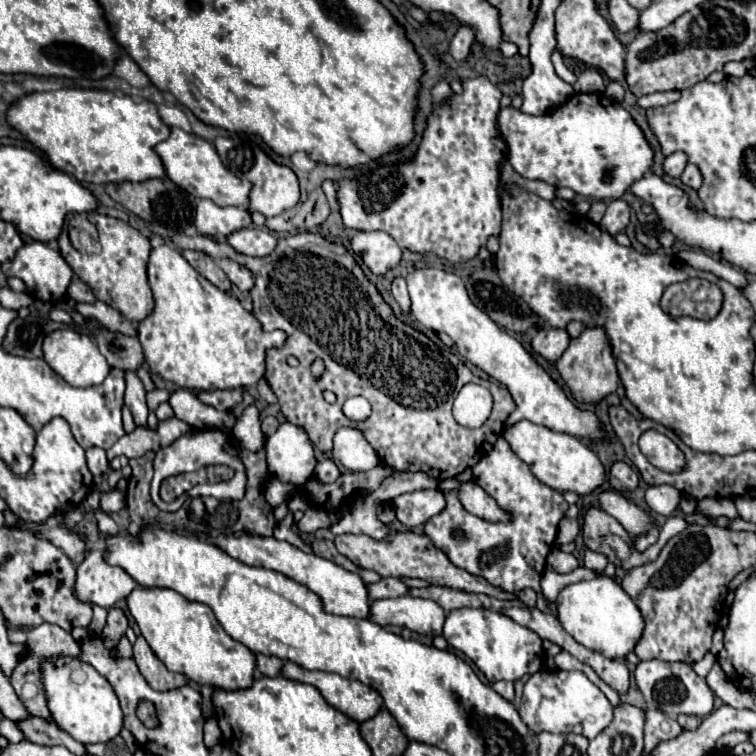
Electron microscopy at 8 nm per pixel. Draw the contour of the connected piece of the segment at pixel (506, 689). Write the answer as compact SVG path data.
M496 682L496 684L492 684L492 688L494 688L502 698L506 698L508 702L514 702L514 684L512 684L512 682Z

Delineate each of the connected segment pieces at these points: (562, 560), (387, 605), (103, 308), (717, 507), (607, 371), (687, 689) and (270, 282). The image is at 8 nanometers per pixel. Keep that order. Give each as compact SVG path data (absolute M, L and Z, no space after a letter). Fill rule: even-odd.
M552 548L552 552L548 554L548 560L546 560L546 566L554 572L572 572L578 566L578 560L572 554Z
M398 596L386 600L374 600L370 604L370 616L374 624L386 626L406 626L412 632L424 636L438 636L442 632L446 614L434 600L414 598L414 596Z
M92 302L92 304L76 304L76 310L86 316L86 318L94 318L98 320L106 330L110 332L120 332L126 336L136 336L136 328L130 320L126 320L118 310L114 310L112 306L104 304L104 302Z
M702 498L698 500L698 508L696 512L704 514L708 520L716 520L718 516L728 516L728 518L736 518L736 506L730 498Z
M586 328L580 338L572 340L562 358L556 362L556 370L560 372L562 380L570 388L570 394L580 404L598 404L608 394L616 392L618 388L618 372L616 362L612 358L612 348L604 336L602 328Z
M642 660L634 670L634 680L638 690L642 692L646 706L662 710L668 716L678 714L694 714L708 716L714 710L714 692L708 688L706 680L700 678L690 664L684 662L662 662L662 660Z
M174 234L174 236L166 238L166 244L174 246L178 250L206 252L214 260L230 258L230 260L246 266L254 274L254 288L250 290L254 318L260 322L262 330L280 328L288 334L284 348L266 350L266 380L272 386L286 420L304 428L306 434L310 436L312 444L322 452L332 450L332 436L336 434L338 428L352 426L364 434L368 444L376 450L378 458L392 470L400 470L400 472L422 470L430 478L442 482L446 478L458 476L466 468L472 468L482 456L486 456L492 450L498 436L502 434L504 422L508 420L510 412L514 412L514 408L516 408L510 392L500 382L496 382L496 380L490 382L490 380L474 376L458 356L454 356L446 348L444 350L438 348L422 332L400 322L394 316L392 308L382 300L376 286L364 276L362 268L358 266L358 262L352 258L352 254L344 246L338 246L338 244L312 246L314 240L310 240L306 244L288 244L286 238L280 238L278 246L272 254L268 254L264 258L252 258L252 256L238 254L232 248L228 248L228 244L214 242L212 238L202 236L202 234L198 234L198 236ZM288 356L298 358L296 368L288 366L288 362L286 362ZM314 358L322 358L326 364L326 372L318 380L312 376L312 370L310 370ZM466 382L476 382L476 384L488 386L494 396L494 408L492 408L490 418L480 428L474 428L474 430L460 426L452 416L454 394ZM324 390L334 390L338 396L338 402L328 404L322 398ZM350 396L364 396L372 404L372 416L366 422L354 424L342 414L340 406Z

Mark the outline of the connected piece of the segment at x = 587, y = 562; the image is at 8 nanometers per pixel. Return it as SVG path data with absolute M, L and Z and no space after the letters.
M586 548L586 554L584 554L584 566L586 566L586 568L592 568L594 572L602 574L604 568L606 568L606 564L608 564L608 558L606 558L604 554L592 552L590 548Z

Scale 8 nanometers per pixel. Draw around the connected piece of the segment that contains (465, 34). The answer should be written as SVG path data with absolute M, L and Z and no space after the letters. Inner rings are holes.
M460 28L458 34L454 36L452 44L450 44L450 54L452 54L452 58L454 58L456 62L466 60L472 42L474 42L474 34L472 34L468 28Z

